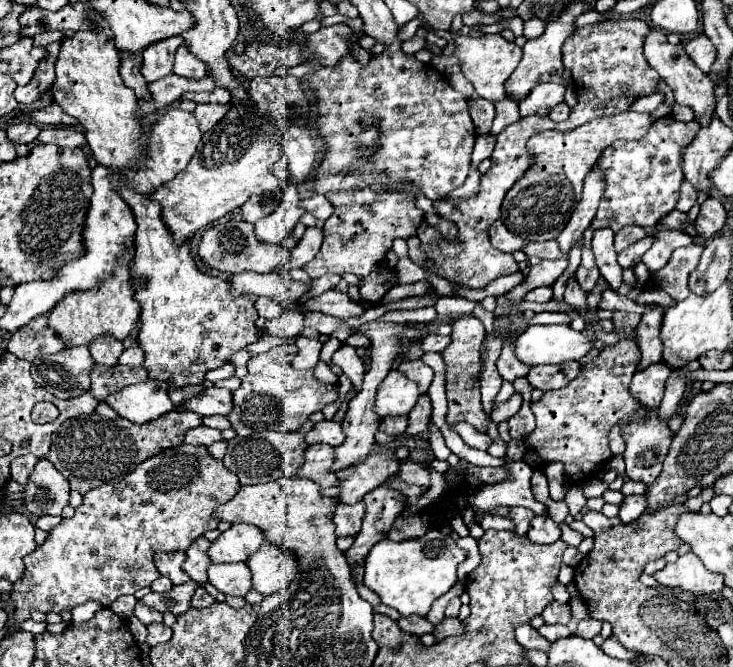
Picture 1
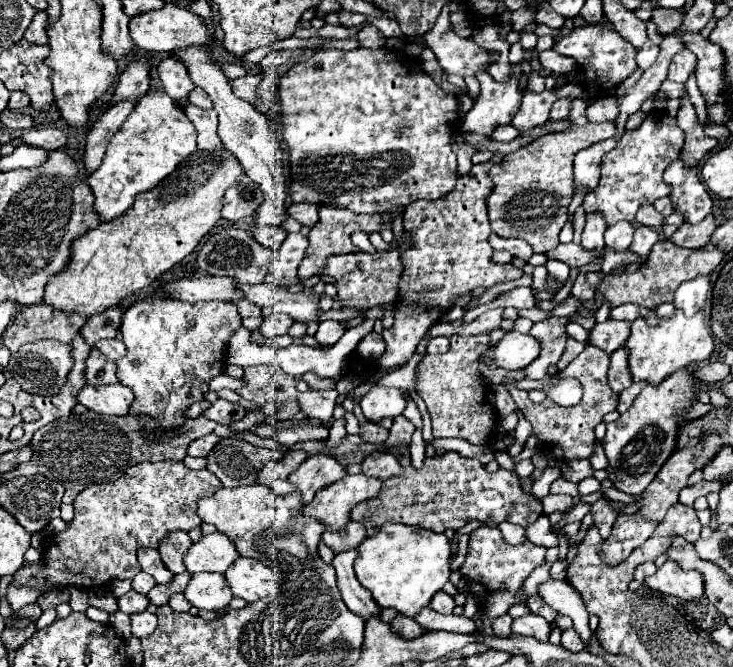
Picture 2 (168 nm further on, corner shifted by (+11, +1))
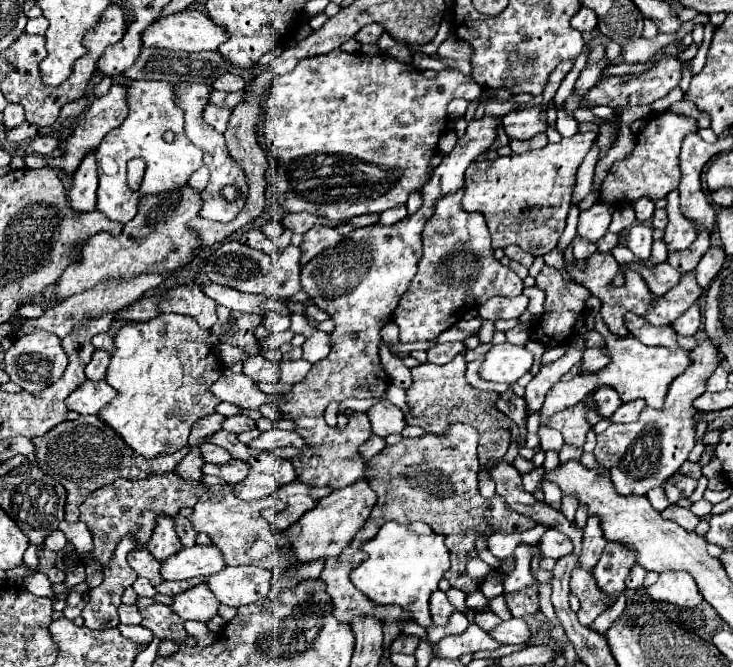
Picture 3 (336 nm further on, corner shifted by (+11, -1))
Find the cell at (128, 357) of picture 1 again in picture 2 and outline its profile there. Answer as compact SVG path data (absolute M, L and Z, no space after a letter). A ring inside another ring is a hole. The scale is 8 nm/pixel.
M112 339L112 341L100 341L100 345L96 345L96 349L100 351L100 353L104 353L110 361L120 361L122 357L124 357L124 353L126 353L126 347L124 347L124 343L122 341L118 341L118 339Z

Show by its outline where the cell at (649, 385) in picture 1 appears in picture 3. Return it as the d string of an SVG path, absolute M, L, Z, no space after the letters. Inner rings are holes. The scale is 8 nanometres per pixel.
M642 399L632 401L632 403L624 403L610 419L612 419L614 423L632 423L632 421L638 419L638 415L640 415L640 411L642 411L644 407L646 407L646 403L644 403Z

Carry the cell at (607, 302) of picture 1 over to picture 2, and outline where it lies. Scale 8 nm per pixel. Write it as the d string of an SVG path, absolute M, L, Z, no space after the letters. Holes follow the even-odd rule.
M626 303L626 305L612 307L612 309L610 309L610 317L612 317L612 319L626 319L626 321L634 321L634 319L638 319L638 317L650 317L650 313L652 313L652 321L650 321L650 323L656 325L656 321L658 321L656 313L654 313L654 311L648 311L648 309L640 307L640 305Z

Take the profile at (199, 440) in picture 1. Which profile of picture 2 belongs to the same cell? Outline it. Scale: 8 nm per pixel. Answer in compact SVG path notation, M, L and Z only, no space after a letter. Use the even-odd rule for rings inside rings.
M210 433L210 435L204 435L204 437L200 437L200 439L194 439L194 441L188 445L188 455L192 455L192 457L206 457L218 441L220 441L220 437L212 435L212 433Z

